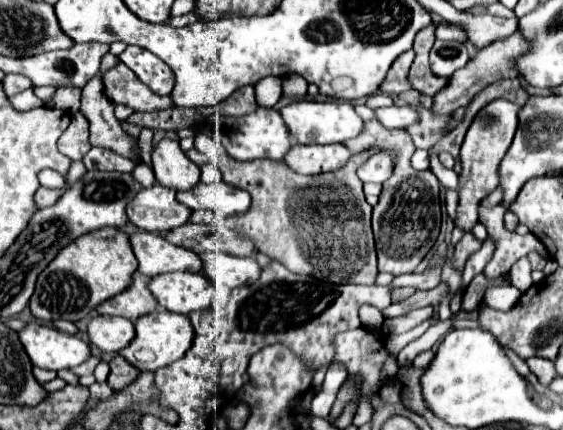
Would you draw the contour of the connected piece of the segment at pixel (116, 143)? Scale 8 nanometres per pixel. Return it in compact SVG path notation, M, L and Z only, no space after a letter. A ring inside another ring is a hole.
M107 53L107 57L103 57L103 69L99 71L99 77L95 79L93 85L83 87L81 111L87 117L87 121L91 123L89 141L93 147L103 147L121 157L131 159L133 163L141 163L139 157L135 155L135 147L137 147L135 137L131 137L129 133L125 133L121 129L119 121L113 115L113 105L111 105L111 101L107 101L103 97L103 89L101 89L103 71L109 71L111 67L115 67L119 63L121 63L121 59L111 53ZM97 81L99 81L99 85L97 85Z

